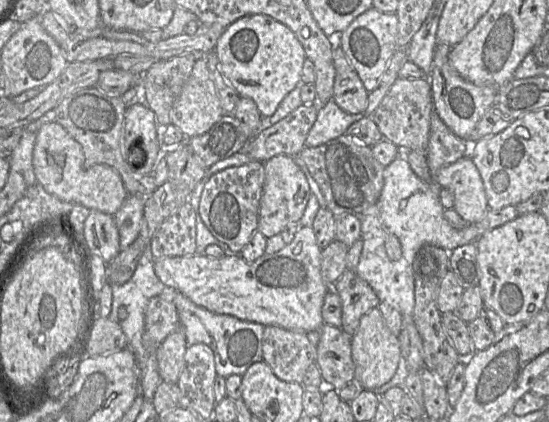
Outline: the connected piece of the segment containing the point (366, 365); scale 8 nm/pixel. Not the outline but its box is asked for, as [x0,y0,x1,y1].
[351,307,401,391]

